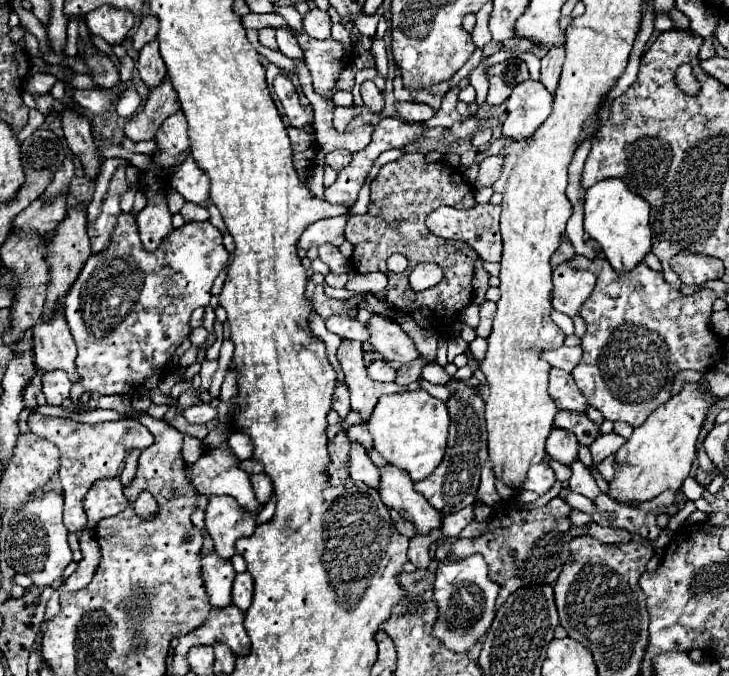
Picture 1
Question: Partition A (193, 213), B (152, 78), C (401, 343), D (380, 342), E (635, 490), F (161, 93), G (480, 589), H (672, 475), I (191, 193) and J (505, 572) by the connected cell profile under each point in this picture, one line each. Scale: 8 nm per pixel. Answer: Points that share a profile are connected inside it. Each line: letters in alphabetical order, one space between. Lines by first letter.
A
B
C D
E H
F
G
I
J

